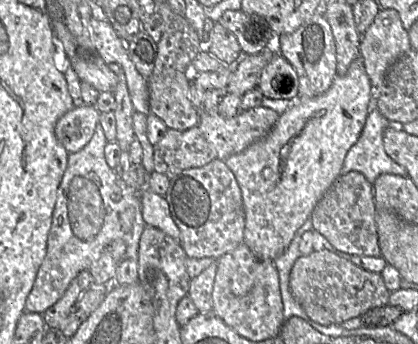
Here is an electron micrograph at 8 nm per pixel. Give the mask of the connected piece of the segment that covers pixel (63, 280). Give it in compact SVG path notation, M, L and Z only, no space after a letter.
M98 123L90 141L81 150L68 154L52 213L46 254L27 296L25 312L42 315L62 297L78 273L89 270L103 250L116 239L126 243L126 259L138 258L139 241L146 226L141 212L141 185L138 189L120 188L114 170L105 160L107 142Z

